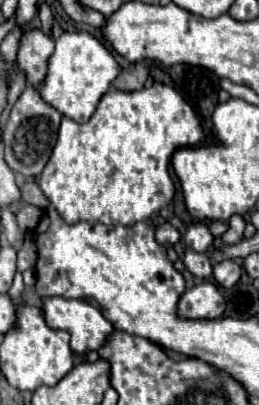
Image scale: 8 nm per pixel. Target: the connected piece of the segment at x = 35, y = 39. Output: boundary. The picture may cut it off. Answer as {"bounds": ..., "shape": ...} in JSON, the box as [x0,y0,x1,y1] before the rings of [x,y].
{"bounds":[18,28,54,86],"shape":[[[24,28],[18,44],[18,70],[26,74],[26,80],[40,86],[46,74],[46,60],[54,52],[54,38],[44,34],[40,28]]]}

